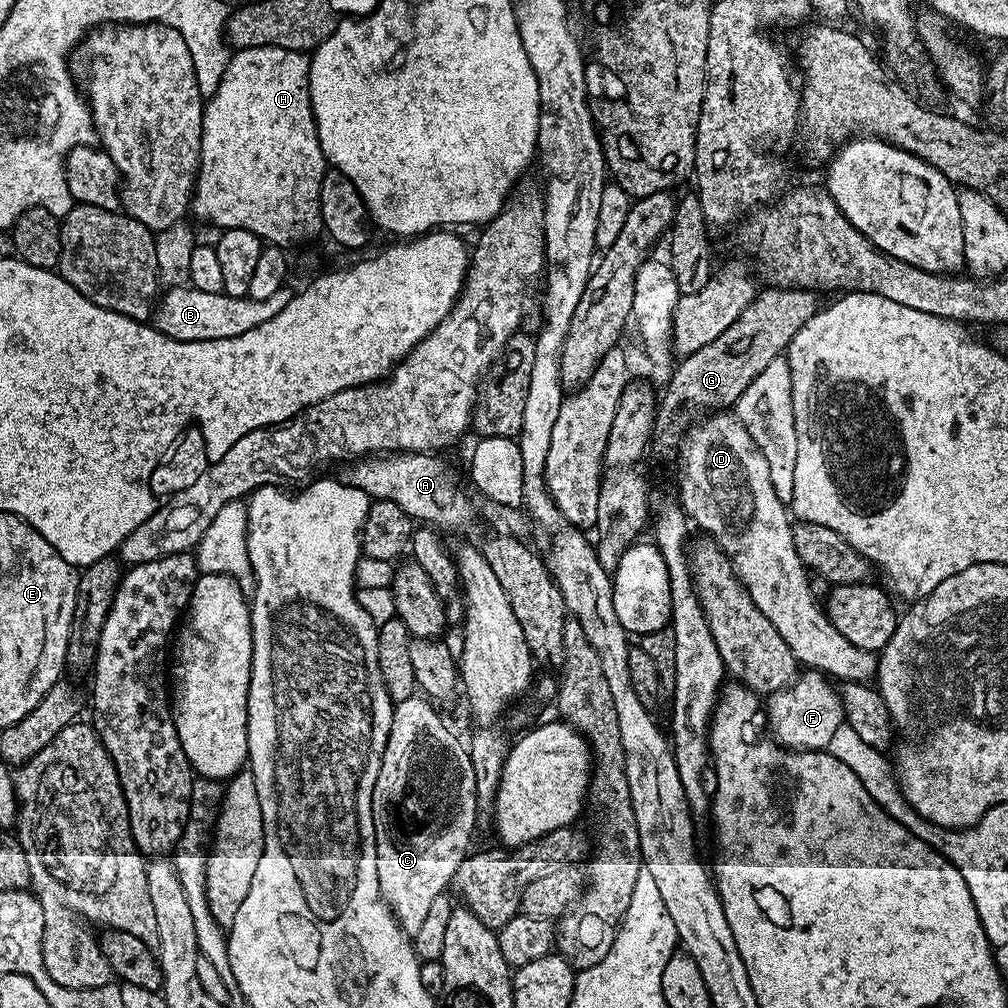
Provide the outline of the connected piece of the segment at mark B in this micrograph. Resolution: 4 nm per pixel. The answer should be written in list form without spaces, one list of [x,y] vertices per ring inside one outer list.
[[[290,284],[274,290],[266,299],[228,296],[221,292],[202,291],[191,285],[167,289],[153,307],[152,325],[175,341],[212,341],[238,337],[248,330],[270,321],[293,301],[297,291]]]

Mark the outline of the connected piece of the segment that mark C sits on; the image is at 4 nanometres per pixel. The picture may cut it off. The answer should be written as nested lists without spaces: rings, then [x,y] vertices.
[[[420,694],[406,698],[406,702],[395,702],[372,799],[380,897],[410,938],[418,934],[434,898],[449,891],[458,866],[469,855],[478,815],[474,766],[465,741],[460,741],[435,711],[439,712]]]

